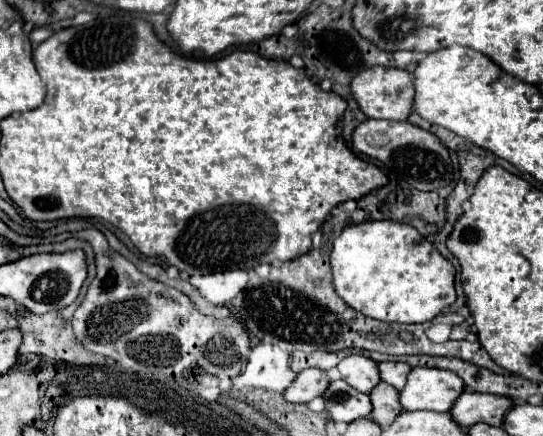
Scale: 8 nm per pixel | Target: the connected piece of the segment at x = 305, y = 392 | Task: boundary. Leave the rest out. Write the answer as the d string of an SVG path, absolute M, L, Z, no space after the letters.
M308 368L300 372L294 380L294 384L284 392L284 398L288 402L310 402L316 396L322 396L322 390L330 386L330 378L320 368Z

